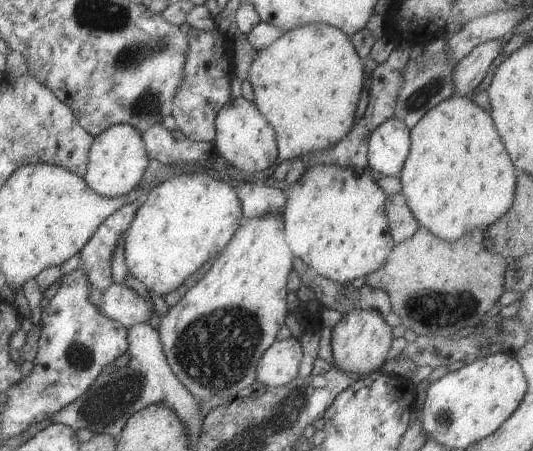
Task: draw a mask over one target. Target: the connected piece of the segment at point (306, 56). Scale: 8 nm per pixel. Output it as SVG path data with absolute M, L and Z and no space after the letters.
M312 23L283 31L280 37L256 52L248 70L247 80L252 86L254 106L274 130L278 154L276 163L282 160L291 162L303 154L330 148L354 124L356 104L364 86L363 63L349 37L336 27Z

